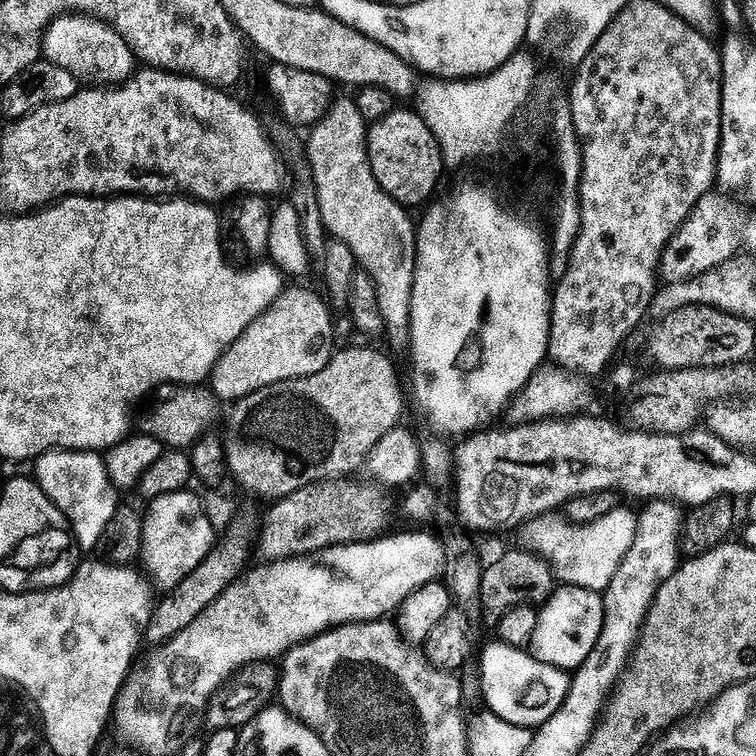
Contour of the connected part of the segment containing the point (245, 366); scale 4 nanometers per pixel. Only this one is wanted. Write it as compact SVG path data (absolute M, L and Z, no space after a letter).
M308 288L281 292L256 321L241 334L216 363L210 387L221 402L244 400L250 394L278 382L318 374L334 355L334 317L323 295Z

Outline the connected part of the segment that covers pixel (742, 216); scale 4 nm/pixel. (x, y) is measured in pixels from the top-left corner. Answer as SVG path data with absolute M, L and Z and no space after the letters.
M719 191L707 192L694 206L694 210L686 218L686 222L674 234L671 243L668 244L667 251L660 262L659 279L665 285L686 282L694 279L698 275L706 274L726 262L737 259L741 255L740 247L744 244L744 231L748 228L748 216L744 213L744 208L736 200L731 200L728 196L719 196Z

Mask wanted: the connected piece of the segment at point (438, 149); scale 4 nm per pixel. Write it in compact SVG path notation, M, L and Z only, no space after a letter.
M397 110L369 127L368 161L378 186L391 200L409 210L415 210L419 204L427 205L437 195L440 179L446 176L443 147L415 110Z

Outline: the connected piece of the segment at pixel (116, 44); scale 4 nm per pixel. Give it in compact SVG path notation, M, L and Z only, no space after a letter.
M65 14L44 35L43 55L47 63L68 70L84 86L120 86L134 75L132 52L115 27L79 14Z

